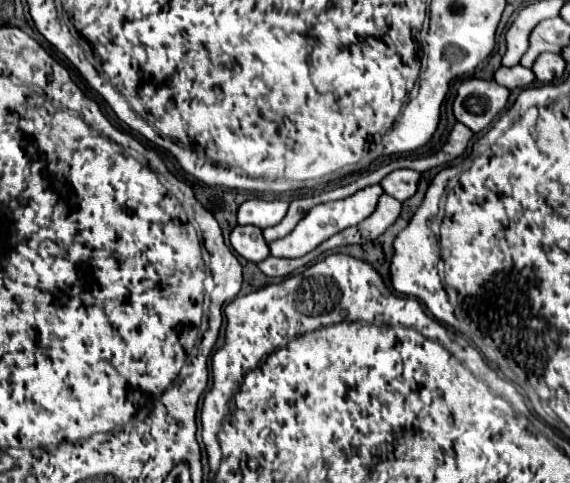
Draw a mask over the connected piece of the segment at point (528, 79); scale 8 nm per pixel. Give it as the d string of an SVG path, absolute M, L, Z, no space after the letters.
M500 66L494 74L494 80L500 84L500 86L506 86L508 90L514 90L514 88L526 88L530 86L536 76L532 70L524 68L524 66L512 66L512 68L506 68L506 66Z

